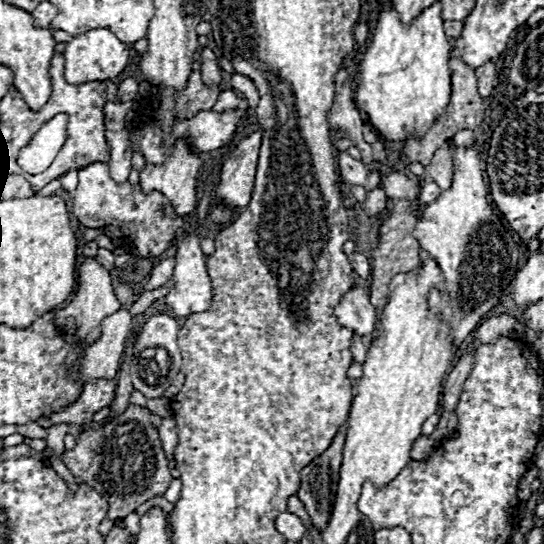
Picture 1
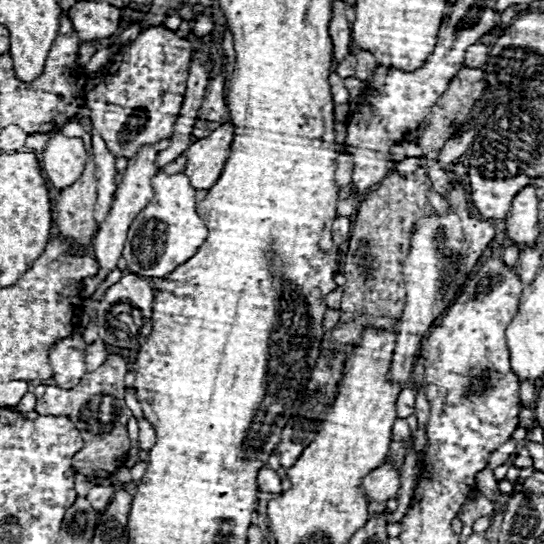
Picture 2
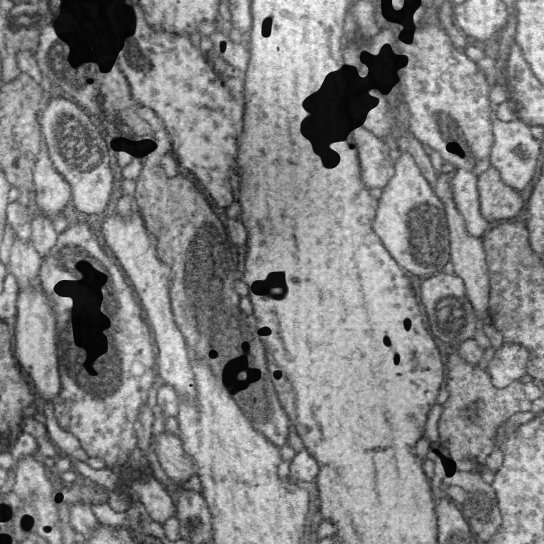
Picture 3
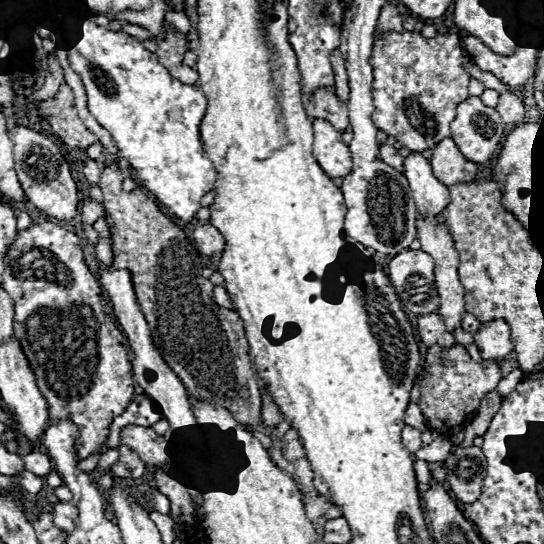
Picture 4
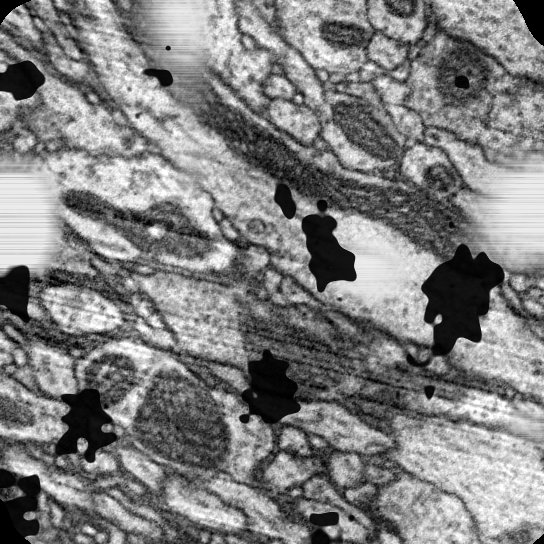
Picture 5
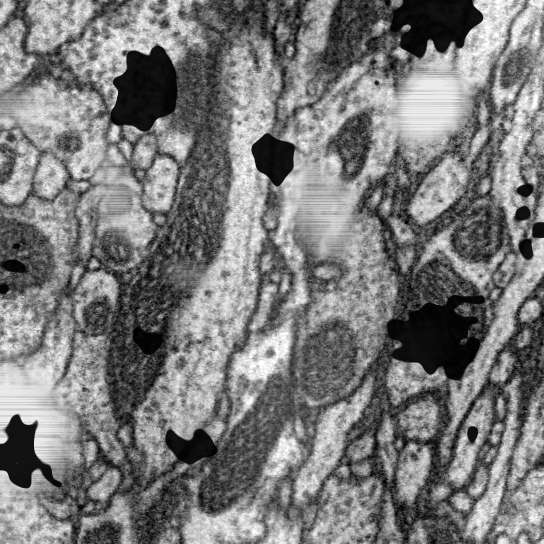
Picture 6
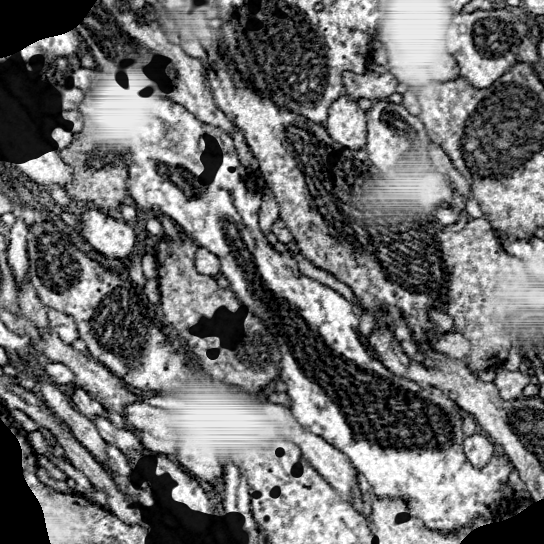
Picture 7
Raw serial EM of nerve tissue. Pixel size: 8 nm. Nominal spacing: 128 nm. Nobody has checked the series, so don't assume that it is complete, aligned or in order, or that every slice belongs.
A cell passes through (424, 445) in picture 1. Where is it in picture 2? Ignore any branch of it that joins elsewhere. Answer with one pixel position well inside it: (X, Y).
(401, 432)

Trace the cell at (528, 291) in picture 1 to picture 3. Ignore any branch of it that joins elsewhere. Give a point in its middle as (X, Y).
(51, 191)

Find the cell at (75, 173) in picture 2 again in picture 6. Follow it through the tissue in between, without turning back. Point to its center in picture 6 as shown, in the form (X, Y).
(7, 165)

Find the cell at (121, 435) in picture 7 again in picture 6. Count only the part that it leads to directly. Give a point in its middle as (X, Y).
(502, 371)

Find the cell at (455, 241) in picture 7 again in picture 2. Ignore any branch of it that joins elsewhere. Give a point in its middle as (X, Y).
(96, 355)

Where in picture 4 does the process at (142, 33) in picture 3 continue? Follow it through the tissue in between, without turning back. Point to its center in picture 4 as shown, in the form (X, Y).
(156, 121)

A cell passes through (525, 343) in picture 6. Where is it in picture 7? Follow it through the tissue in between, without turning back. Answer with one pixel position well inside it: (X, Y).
(81, 400)

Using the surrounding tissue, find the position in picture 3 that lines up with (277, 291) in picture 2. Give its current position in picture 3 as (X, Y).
(293, 283)

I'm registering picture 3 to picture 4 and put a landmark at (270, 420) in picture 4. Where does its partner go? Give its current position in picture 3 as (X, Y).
(290, 430)

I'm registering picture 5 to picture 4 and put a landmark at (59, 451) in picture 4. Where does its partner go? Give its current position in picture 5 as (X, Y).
(246, 520)

